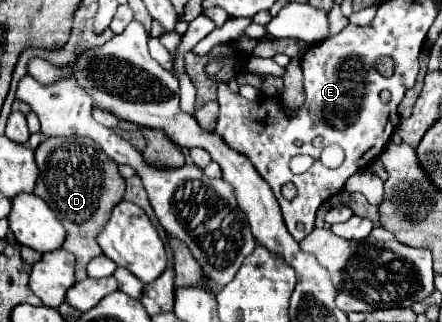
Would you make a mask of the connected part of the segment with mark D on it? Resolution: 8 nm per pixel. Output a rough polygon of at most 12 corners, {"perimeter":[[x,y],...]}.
{"perimeter":[[44,139],[42,197],[68,235],[76,279],[102,253],[96,235],[124,179],[92,139]]}

